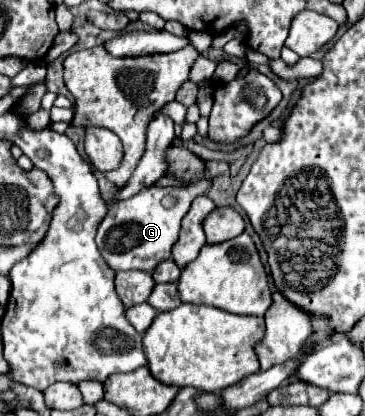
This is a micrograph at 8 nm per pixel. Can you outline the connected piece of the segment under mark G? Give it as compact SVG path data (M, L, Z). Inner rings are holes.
M199 182L189 188L169 186L169 188L143 188L143 192L131 196L131 200L121 200L109 206L107 216L97 230L97 248L111 270L143 270L153 272L153 268L171 256L171 246L177 240L181 218L187 214L195 196L207 192L209 182Z

